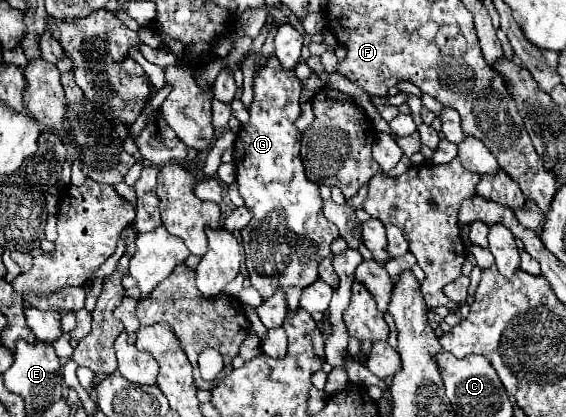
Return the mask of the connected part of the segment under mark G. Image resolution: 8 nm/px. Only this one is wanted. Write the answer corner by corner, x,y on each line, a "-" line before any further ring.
271,57
267,67
263,67
253,83
255,99
249,107
249,123
241,127
235,139
235,167
237,167
237,187
241,197
245,199
245,207
251,211
251,221
249,225
241,231
243,237
243,247
245,247
245,265
249,271
251,285
259,289
263,299
269,299
277,287
285,291
285,301
287,301
287,311
297,311
299,309
299,299
301,291
315,283
317,277
317,267
319,261
331,255
331,243
339,237
337,227
325,219
321,207
323,199
319,195
319,187
311,185
305,177
305,169
299,157
299,137
301,131
297,131
295,121
301,115
299,109
299,97
303,91
303,83
295,77
293,69
285,69
277,57

